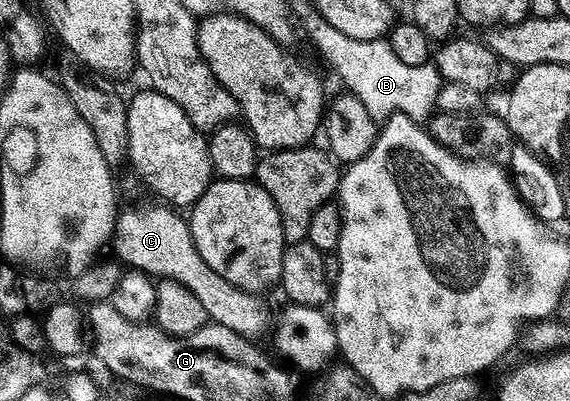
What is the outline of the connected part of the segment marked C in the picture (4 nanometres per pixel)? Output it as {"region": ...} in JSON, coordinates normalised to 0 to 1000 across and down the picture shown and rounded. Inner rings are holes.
{"region":[[[284,504],[270,509],[235,509],[230,519],[216,516],[200,556],[196,586],[198,636],[223,671],[254,678],[265,693],[307,698],[316,713],[330,713],[337,733],[358,763],[363,791],[386,813],[400,813],[414,833],[433,843],[453,843],[475,805],[474,778],[458,736],[440,733],[407,713],[358,643],[351,643],[351,623],[344,623],[344,603],[333,581],[333,561],[319,549],[304,516]]]}

